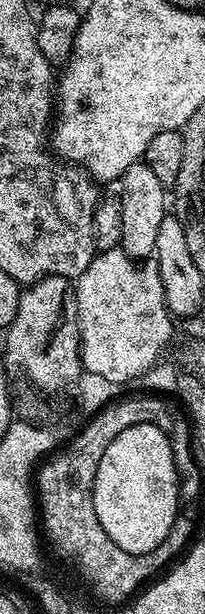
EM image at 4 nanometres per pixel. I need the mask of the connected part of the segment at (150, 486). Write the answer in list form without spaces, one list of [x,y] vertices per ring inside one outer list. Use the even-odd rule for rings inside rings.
[[[135,424],[114,442],[106,446],[106,454],[102,454],[102,462],[98,462],[98,470],[92,487],[94,514],[98,514],[98,522],[102,522],[103,530],[110,534],[110,542],[130,554],[146,554],[154,550],[170,534],[170,526],[174,526],[181,511],[180,481],[176,475],[176,463],[172,453],[172,441],[169,433],[153,424]]]

